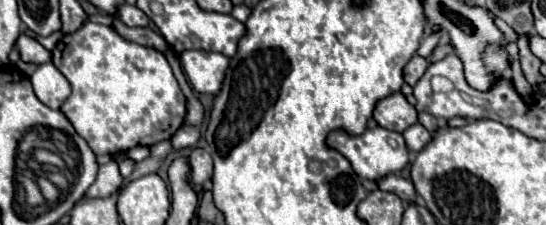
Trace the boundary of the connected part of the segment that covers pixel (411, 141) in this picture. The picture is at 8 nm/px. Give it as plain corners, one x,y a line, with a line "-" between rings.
416,122
404,132
404,140
406,140
406,146
410,152
420,152
432,140
432,134
422,124

